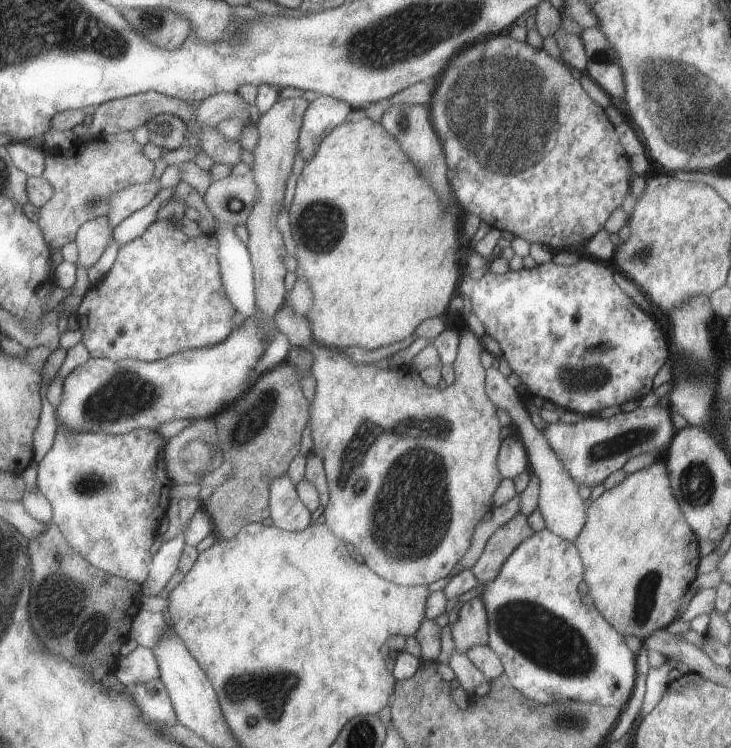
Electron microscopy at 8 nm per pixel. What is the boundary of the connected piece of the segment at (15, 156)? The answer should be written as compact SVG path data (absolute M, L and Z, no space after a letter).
M11 141L5 147L18 170L29 177L43 176L46 158L43 147L27 146L26 141Z

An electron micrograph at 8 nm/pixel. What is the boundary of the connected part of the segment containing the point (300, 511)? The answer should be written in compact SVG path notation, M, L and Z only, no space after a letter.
M288 474L270 482L269 507L273 524L282 530L302 532L312 524L312 513L300 500Z

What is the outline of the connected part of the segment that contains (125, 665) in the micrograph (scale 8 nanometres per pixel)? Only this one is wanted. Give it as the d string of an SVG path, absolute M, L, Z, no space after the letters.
M138 645L128 656L121 657L116 674L125 686L139 685L158 680L160 670L152 649Z

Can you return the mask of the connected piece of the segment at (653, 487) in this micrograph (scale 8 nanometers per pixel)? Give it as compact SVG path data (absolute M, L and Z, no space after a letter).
M665 457L658 458L656 462L652 462L652 464L648 465L646 468L642 468L642 470L638 470L638 472L628 474L620 484L617 484L610 490L605 490L599 498L592 501L589 508L586 510L586 516L586 524L584 524L584 528L582 528L574 543L583 562L583 580L585 580L589 588L590 596L594 601L592 602L593 607L596 608L596 610L598 610L598 612L600 612L600 614L602 614L623 637L636 636L636 638L644 640L644 638L648 638L652 632L666 629L666 627L679 617L678 610L680 610L680 606L682 606L682 598L686 596L688 590L691 590L690 585L698 576L696 570L698 569L702 553L699 548L699 539L696 534L692 532L692 528L690 528L676 500L676 496L674 496Z

